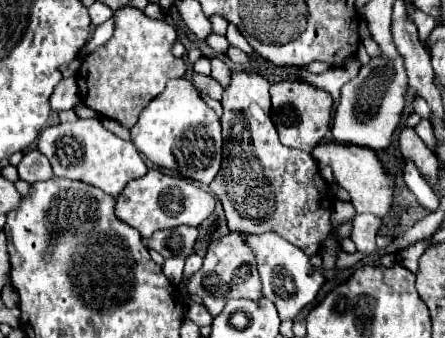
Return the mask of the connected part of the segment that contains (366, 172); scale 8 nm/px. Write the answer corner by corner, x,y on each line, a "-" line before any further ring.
320,143
314,147
312,157
316,159
318,165
332,167
336,183
348,191
350,201
356,209
356,215
374,213
378,217
384,217
386,213
390,213
392,199
394,199
394,179
384,169
376,151
370,151
364,147
354,147
354,145
342,145
342,143

